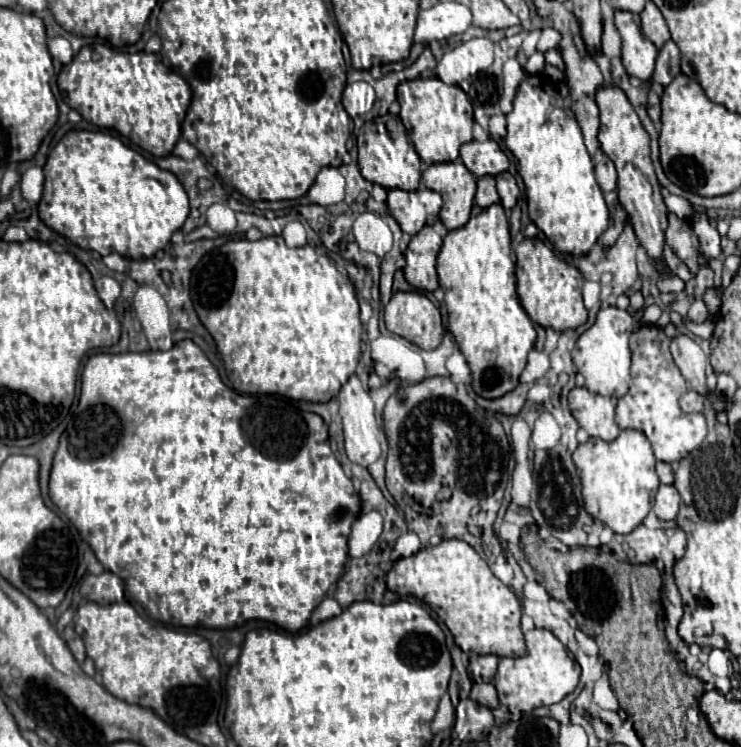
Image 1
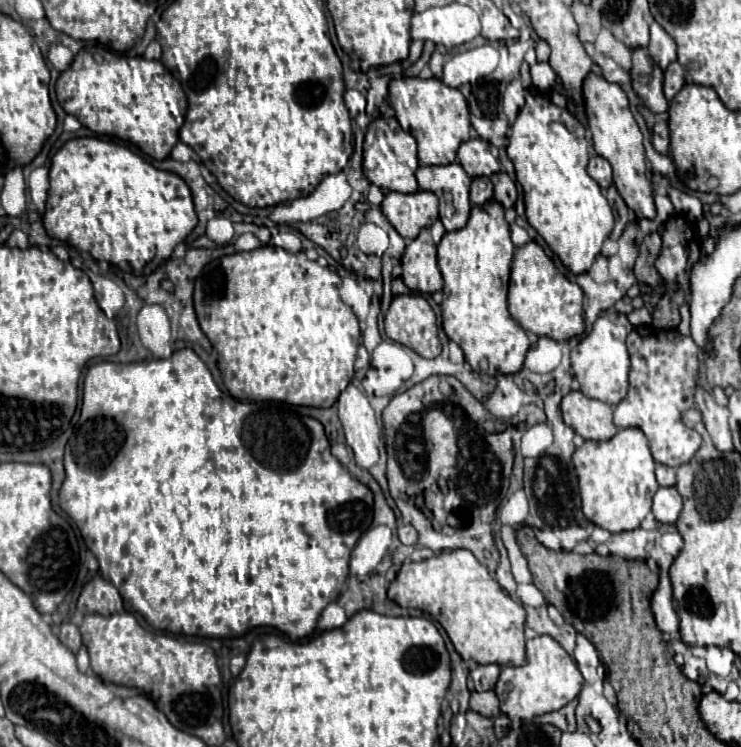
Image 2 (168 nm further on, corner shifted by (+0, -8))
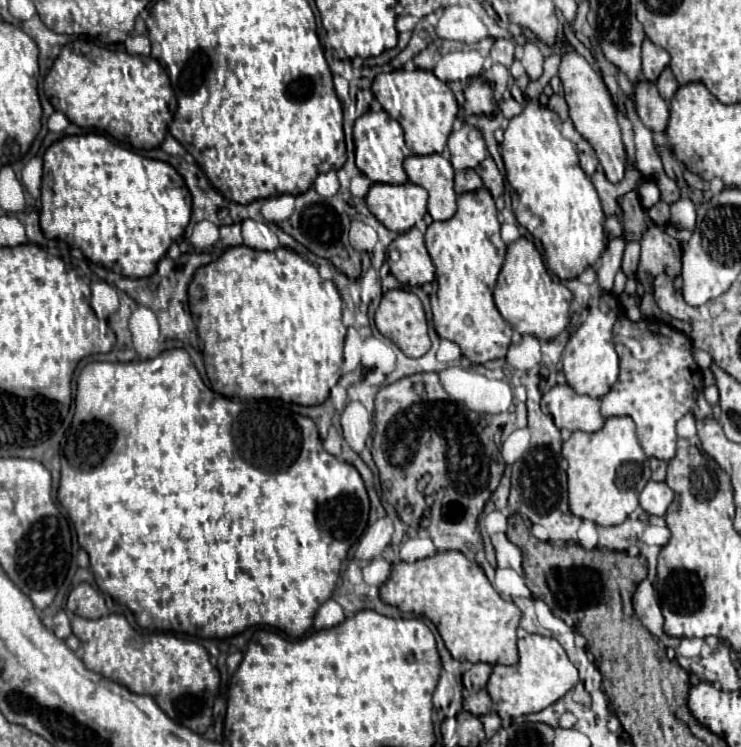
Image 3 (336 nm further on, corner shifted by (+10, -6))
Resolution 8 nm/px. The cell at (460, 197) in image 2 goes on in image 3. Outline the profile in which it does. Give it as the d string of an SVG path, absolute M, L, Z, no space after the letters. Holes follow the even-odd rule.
M440 153L410 155L404 159L404 169L412 183L428 191L428 213L434 221L446 221L456 213L454 169L448 157Z

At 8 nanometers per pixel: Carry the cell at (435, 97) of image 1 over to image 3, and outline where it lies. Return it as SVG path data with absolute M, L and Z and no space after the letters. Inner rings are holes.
M398 69L376 75L372 91L374 97L380 101L380 105L384 107L384 111L402 125L406 145L412 153L430 155L444 151L446 139L452 131L452 123L458 113L456 97L444 81L436 79L436 75L426 69L414 69L414 71Z

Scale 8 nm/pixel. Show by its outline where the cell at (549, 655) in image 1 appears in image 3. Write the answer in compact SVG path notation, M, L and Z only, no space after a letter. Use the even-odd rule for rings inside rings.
M526 635L524 639L518 639L518 651L520 661L516 665L494 665L486 687L503 727L510 726L515 717L550 707L578 683L578 669L570 663L564 647L556 639L544 635Z

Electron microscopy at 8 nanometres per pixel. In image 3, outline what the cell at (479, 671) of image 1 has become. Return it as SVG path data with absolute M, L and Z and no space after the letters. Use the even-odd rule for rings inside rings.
M474 663L462 675L462 684L468 692L480 691L480 689L486 687L490 673L492 673L492 665L488 665L488 663Z

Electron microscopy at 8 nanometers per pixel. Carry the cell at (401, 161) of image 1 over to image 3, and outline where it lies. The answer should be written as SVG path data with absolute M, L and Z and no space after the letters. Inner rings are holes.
M366 111L364 115L360 115L358 119L356 119L356 125L353 128L353 139L354 145L356 145L356 167L372 181L372 183L390 183L390 185L404 185L406 181L408 181L408 177L406 177L406 171L404 171L404 167L402 167L402 163L404 163L404 133L402 133L402 127L400 127L400 123L396 121L396 119L392 119L386 111Z

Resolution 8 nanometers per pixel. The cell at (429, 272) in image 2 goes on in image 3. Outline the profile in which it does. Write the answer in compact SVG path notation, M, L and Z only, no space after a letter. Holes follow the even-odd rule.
M417 227L398 235L390 243L387 254L390 273L400 283L414 287L434 281L434 265L426 249L424 234Z

